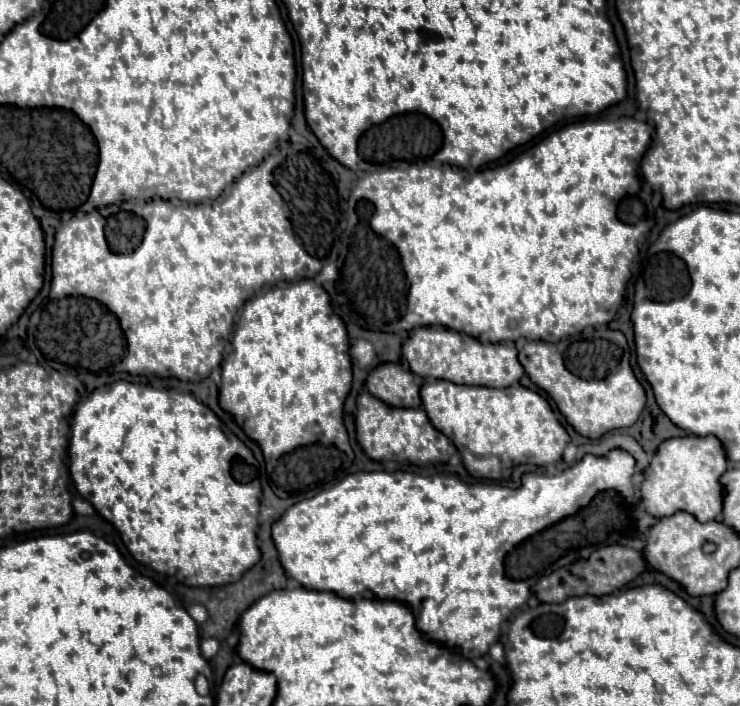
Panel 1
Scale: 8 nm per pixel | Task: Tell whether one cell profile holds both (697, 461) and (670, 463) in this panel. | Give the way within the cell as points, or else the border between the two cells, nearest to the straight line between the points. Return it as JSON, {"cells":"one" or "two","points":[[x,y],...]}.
{"cells":"one","points":[[680,455]]}

